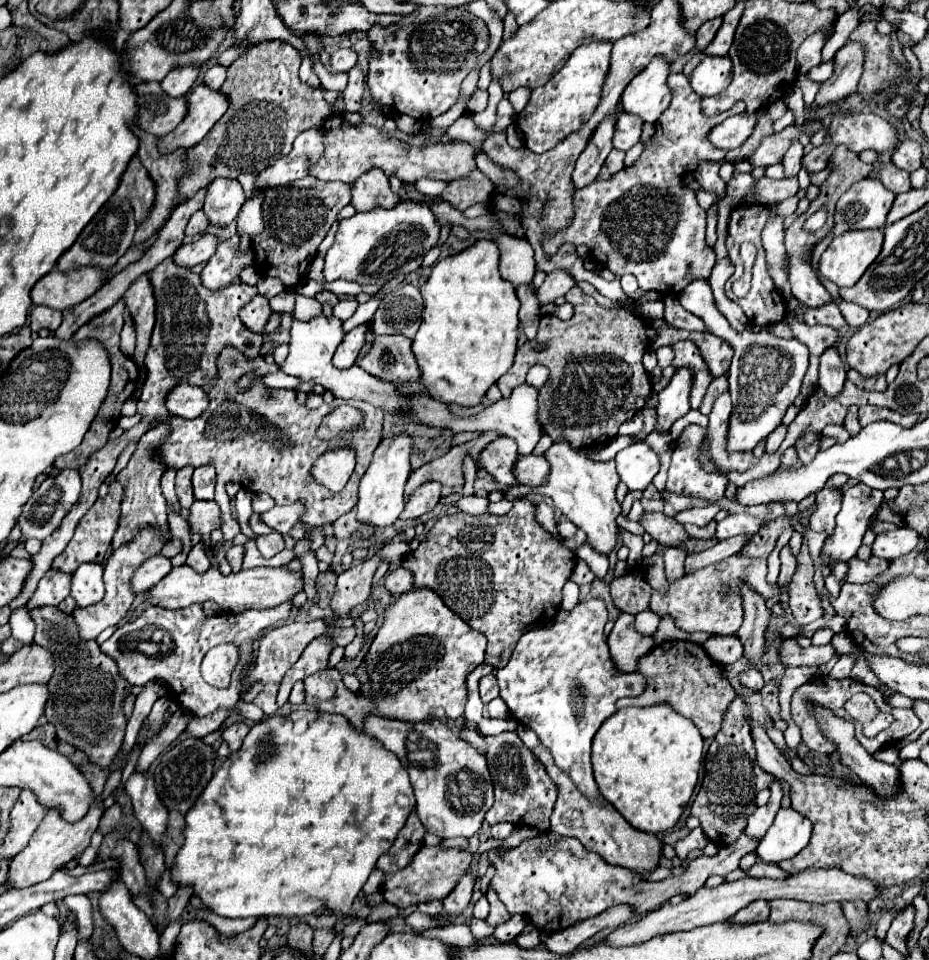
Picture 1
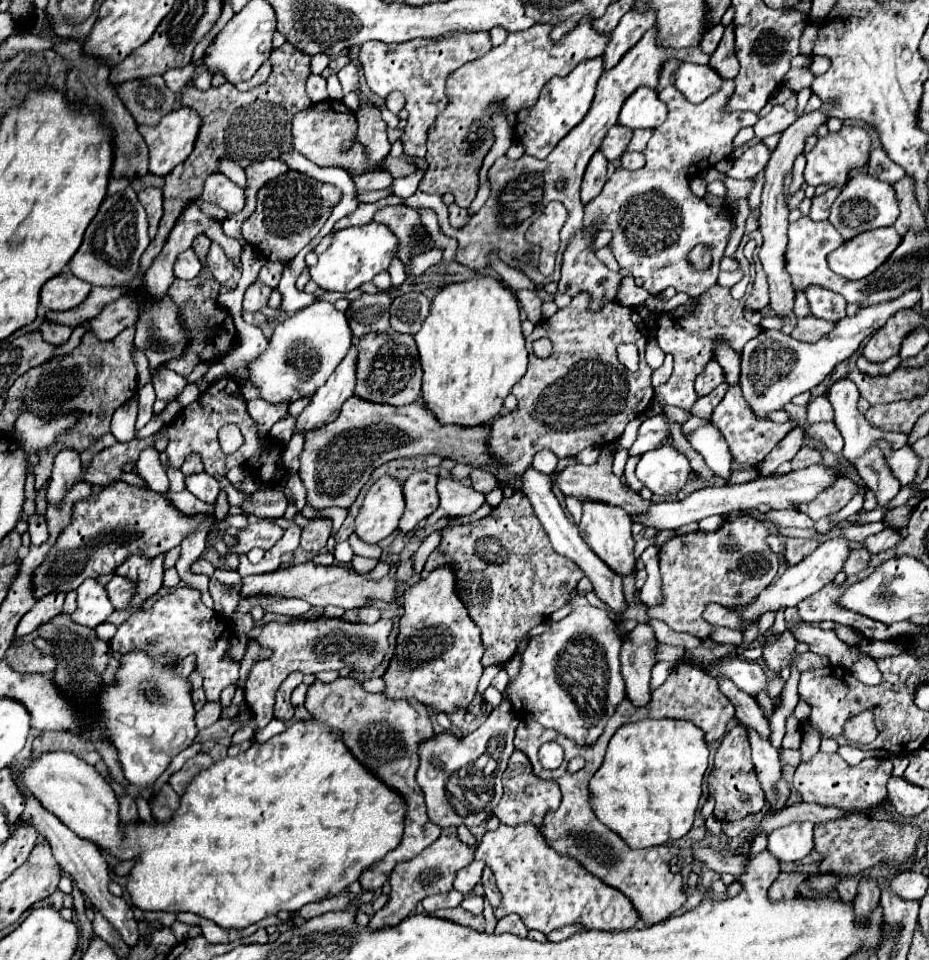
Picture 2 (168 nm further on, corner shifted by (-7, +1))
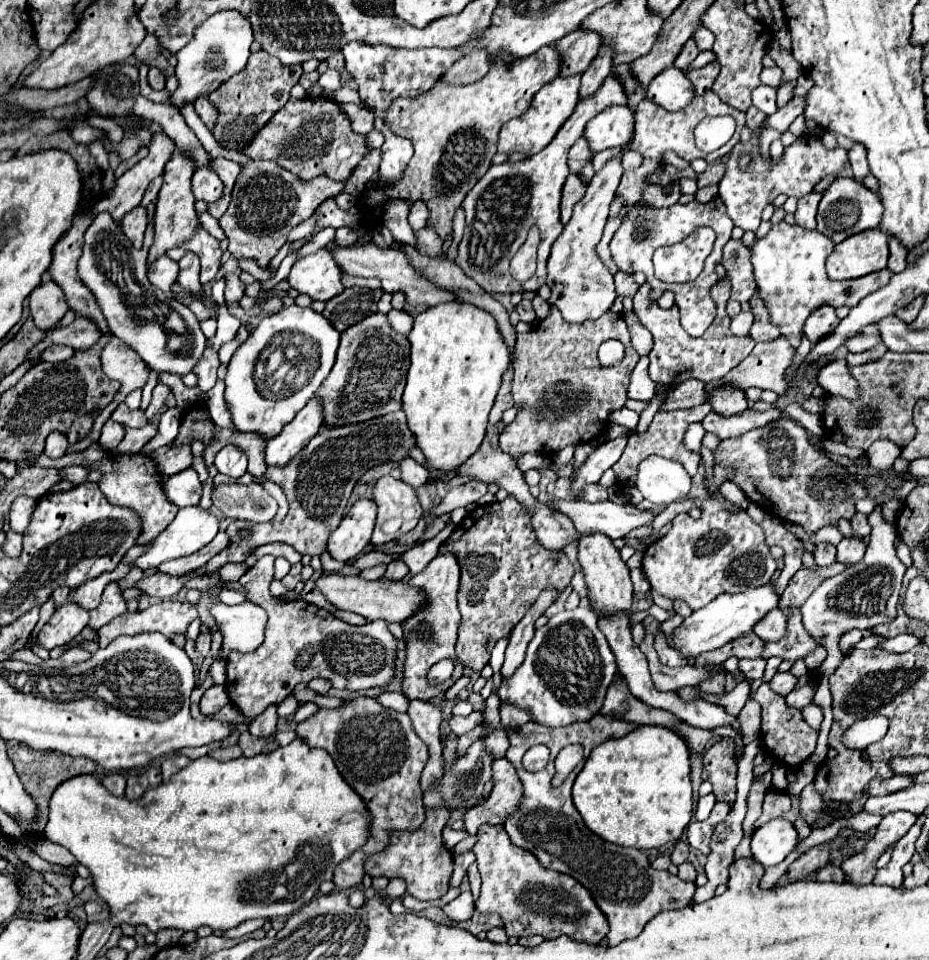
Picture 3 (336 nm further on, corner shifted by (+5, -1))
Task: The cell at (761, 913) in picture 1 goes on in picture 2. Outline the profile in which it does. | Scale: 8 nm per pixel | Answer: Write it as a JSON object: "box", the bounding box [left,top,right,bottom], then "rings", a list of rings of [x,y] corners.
{"box":[769,872,807,902],"rings":[[[781,872],[777,876],[777,880],[771,884],[769,888],[769,898],[775,902],[775,900],[791,900],[797,896],[799,892],[799,886],[805,882],[807,874],[803,872],[793,872],[793,874],[785,874]]]}

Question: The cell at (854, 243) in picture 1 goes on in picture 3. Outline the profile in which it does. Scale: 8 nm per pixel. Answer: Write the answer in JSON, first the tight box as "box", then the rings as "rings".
{"box":[827,228,889,280],"rings":[[[879,228],[855,234],[835,246],[827,258],[831,280],[851,280],[883,270],[889,258],[889,236]]]}

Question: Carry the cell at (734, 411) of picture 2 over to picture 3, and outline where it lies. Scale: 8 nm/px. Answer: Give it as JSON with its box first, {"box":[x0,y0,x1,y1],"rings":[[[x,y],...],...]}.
{"box":[701,408,781,440],"rings":[[[747,408],[745,412],[741,412],[737,416],[731,416],[731,418],[723,418],[723,416],[715,414],[715,412],[709,412],[701,424],[703,424],[703,428],[707,432],[713,432],[717,438],[725,440],[725,438],[741,436],[741,434],[753,430],[753,428],[765,426],[771,420],[777,420],[779,416],[781,416],[779,408],[771,408],[771,410],[765,410],[765,412]]]}

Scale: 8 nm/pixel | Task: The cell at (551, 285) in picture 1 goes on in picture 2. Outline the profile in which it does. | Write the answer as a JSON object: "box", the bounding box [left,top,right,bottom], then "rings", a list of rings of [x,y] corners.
{"box":[557,230,621,304],"rings":[[[583,230],[583,234],[575,234],[575,238],[571,238],[567,250],[565,250],[565,256],[563,256],[563,266],[561,266],[561,280],[559,280],[559,288],[557,292],[559,294],[569,294],[569,296],[575,296],[577,292],[581,290],[589,290],[591,296],[599,302],[599,304],[605,304],[605,302],[613,302],[615,296],[617,296],[617,286],[621,282],[621,274],[619,272],[611,272],[609,268],[605,268],[597,258],[595,258],[595,252],[591,250],[591,240],[595,236],[595,230]]]}

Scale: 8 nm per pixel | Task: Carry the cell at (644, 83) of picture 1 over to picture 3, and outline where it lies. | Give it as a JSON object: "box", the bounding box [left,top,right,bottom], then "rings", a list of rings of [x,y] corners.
{"box":[583,106,635,156],"rings":[[[611,106],[587,122],[583,136],[589,142],[591,156],[601,150],[627,144],[633,136],[635,114],[627,106]]]}

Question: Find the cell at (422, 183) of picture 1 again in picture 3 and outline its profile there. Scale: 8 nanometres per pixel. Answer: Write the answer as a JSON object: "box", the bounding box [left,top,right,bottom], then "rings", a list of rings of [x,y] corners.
{"box":[319,70,341,90],"rings":[[[325,70],[321,76],[319,76],[319,84],[323,86],[323,88],[327,88],[327,90],[337,90],[337,88],[341,88],[341,84],[339,84],[339,72],[337,70]]]}

